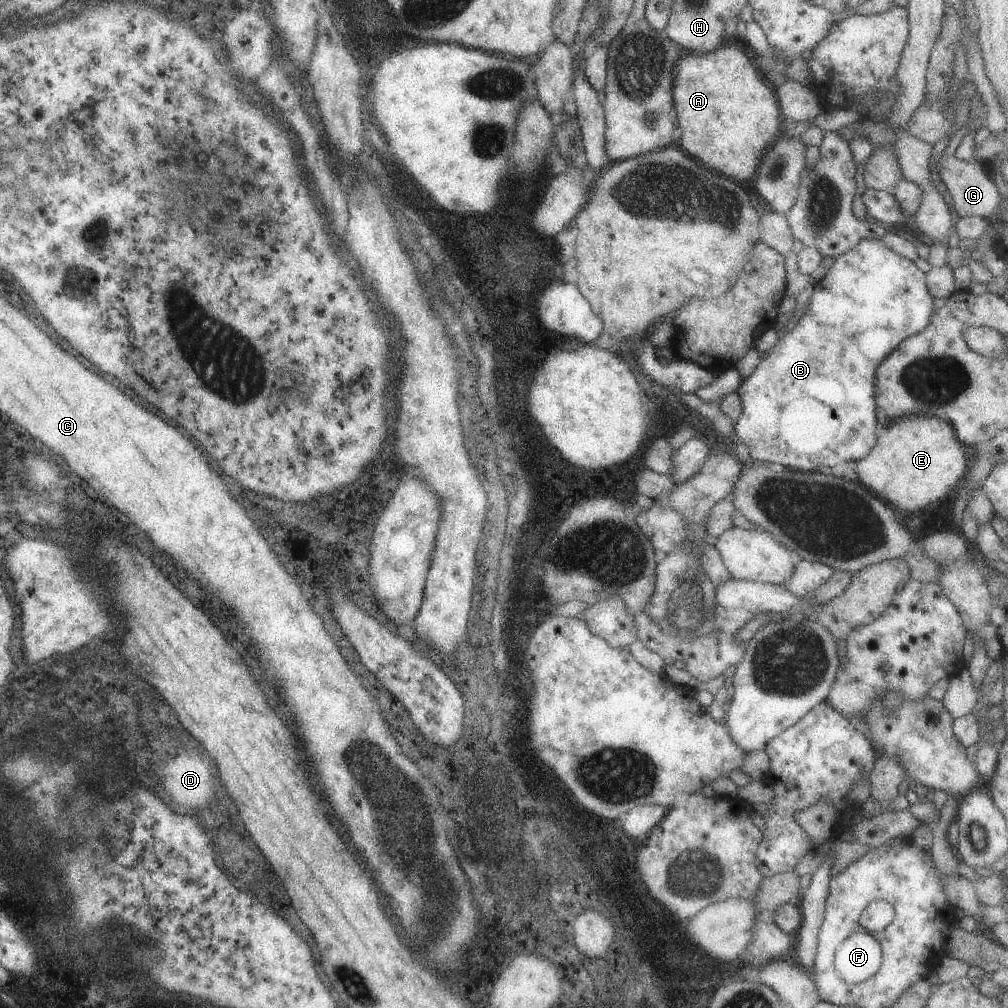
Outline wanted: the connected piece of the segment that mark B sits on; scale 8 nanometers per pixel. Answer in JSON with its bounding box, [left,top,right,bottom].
[734,239,935,472]

